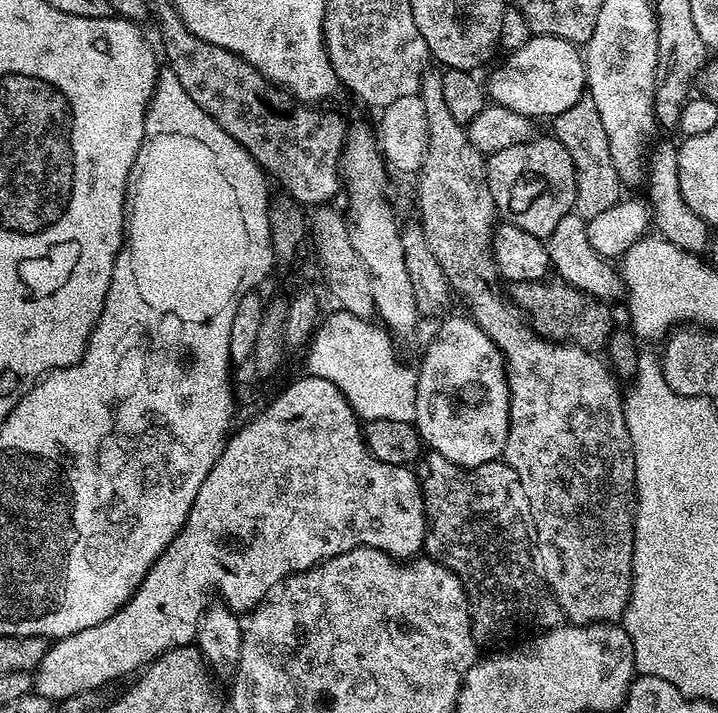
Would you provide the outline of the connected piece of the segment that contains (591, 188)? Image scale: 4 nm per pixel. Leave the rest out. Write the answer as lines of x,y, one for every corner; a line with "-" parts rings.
581,99
580,103
570,106
570,110
555,116
551,124
551,135
566,146
566,154
570,154
570,162
574,165
573,212
589,221
614,206
622,196
622,183
610,158
609,142
602,127
602,118
598,115
598,106
594,106
591,99

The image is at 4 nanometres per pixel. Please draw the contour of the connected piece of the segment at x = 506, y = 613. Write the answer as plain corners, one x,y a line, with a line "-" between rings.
429,451
427,455
423,457
425,477
422,491
428,531
424,533
423,551
431,559
445,564
462,582
468,599
472,637
476,639
477,645
508,640
520,628
520,579
524,576
524,567
530,564
530,540
524,537
526,524
520,521
516,504
512,501
516,472
503,459
491,460
473,468
459,468
457,464
442,458
442,454

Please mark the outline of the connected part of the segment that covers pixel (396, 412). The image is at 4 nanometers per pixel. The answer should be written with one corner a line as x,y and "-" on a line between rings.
335,311
321,319
307,345
307,375
326,378
338,386
361,421
413,423
417,414
416,372
400,364
388,329
346,311

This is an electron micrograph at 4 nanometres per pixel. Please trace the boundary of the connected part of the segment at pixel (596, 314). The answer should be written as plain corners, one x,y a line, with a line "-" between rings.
561,280
550,281
512,284
509,297
541,339
572,344
591,352
601,351
614,331
612,316
607,309
609,307
603,301
583,295

